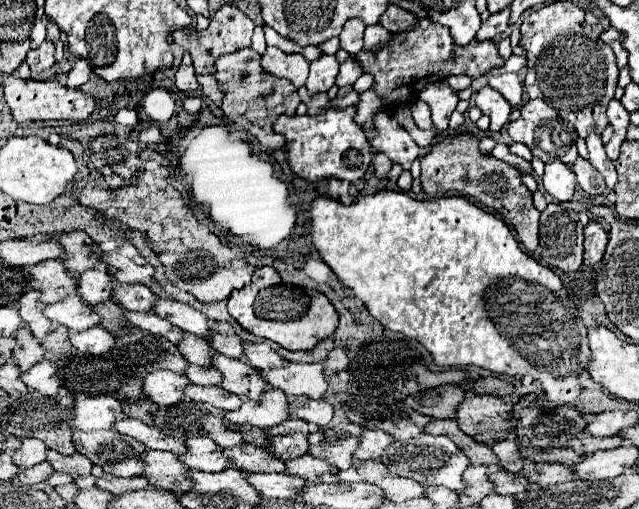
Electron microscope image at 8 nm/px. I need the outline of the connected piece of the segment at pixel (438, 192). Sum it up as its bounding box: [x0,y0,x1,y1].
[421,132,539,252]

